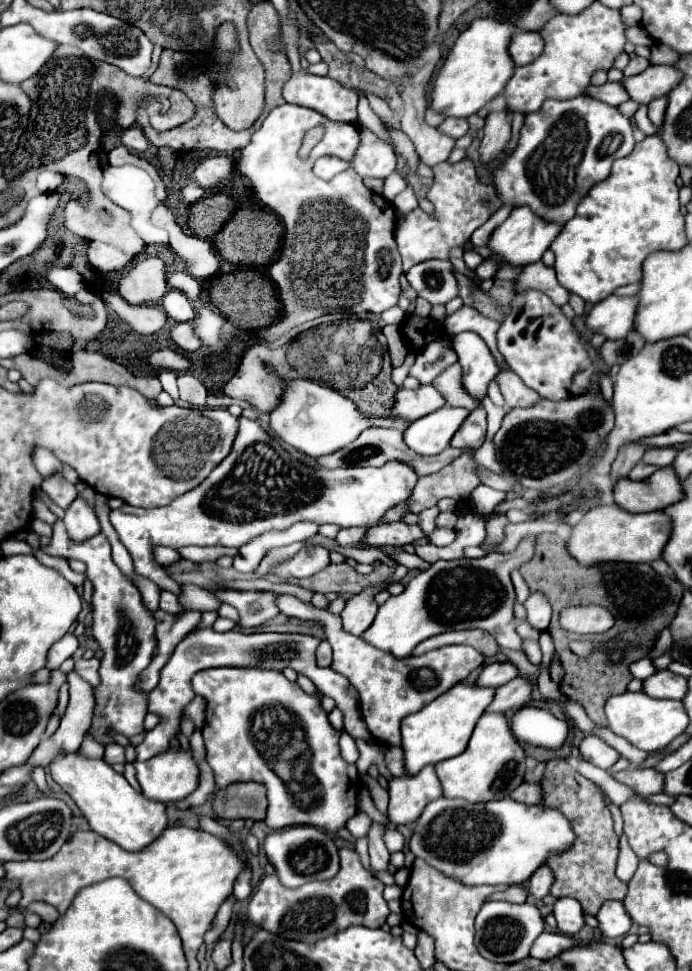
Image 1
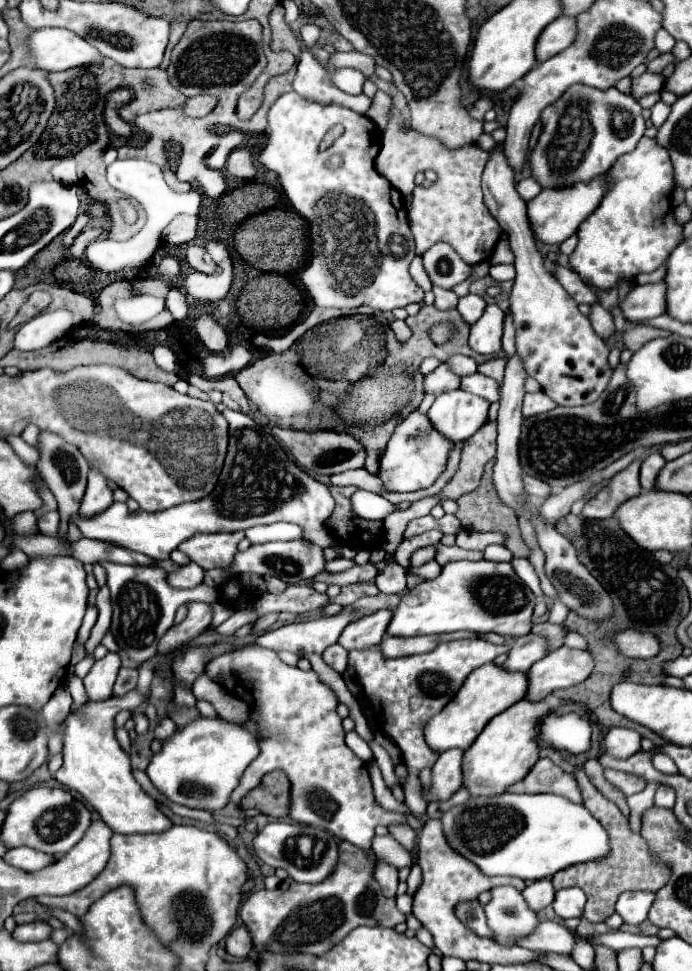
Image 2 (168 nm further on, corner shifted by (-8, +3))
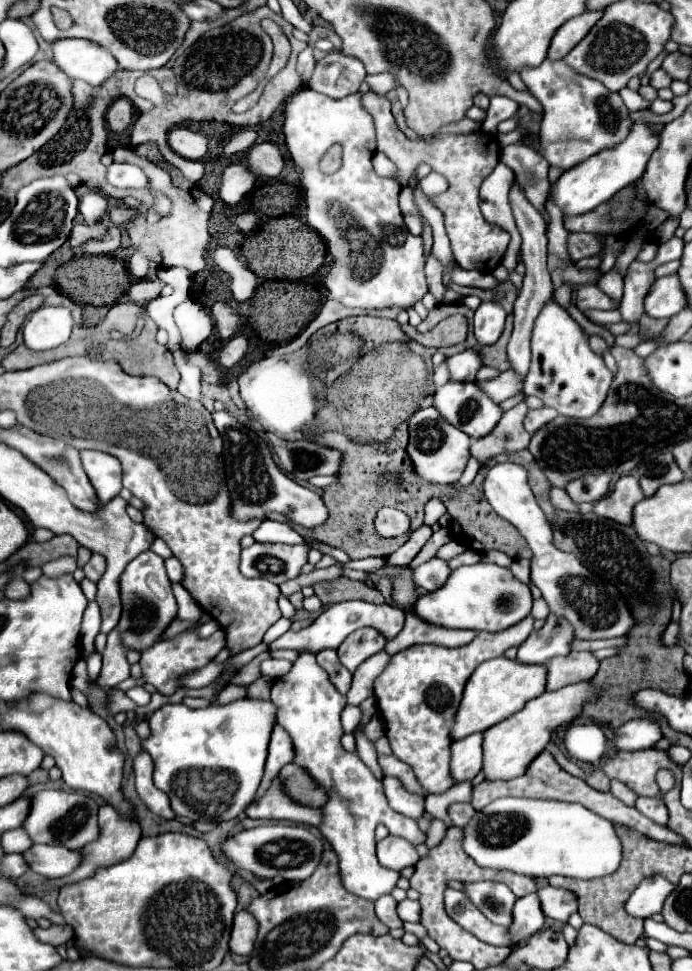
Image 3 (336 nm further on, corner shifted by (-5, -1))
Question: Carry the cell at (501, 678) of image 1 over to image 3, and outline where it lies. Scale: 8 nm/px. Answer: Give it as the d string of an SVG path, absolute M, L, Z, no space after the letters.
M549 614L545 626L539 632L531 632L519 646L517 662L521 664L545 664L553 656L569 654L569 642L573 640L573 628L561 616Z

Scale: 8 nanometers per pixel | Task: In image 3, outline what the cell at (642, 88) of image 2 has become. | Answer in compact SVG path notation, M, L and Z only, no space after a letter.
M655 70L653 76L649 78L649 84L651 84L655 90L659 90L659 88L667 88L667 86L671 84L671 76L665 74L663 70Z

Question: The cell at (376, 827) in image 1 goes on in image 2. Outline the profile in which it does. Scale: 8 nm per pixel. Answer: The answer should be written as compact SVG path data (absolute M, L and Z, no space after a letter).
M378 862L374 878L378 880L378 884L382 888L382 894L386 898L394 898L396 896L396 888L398 888L398 870L396 868L390 868L388 864Z

